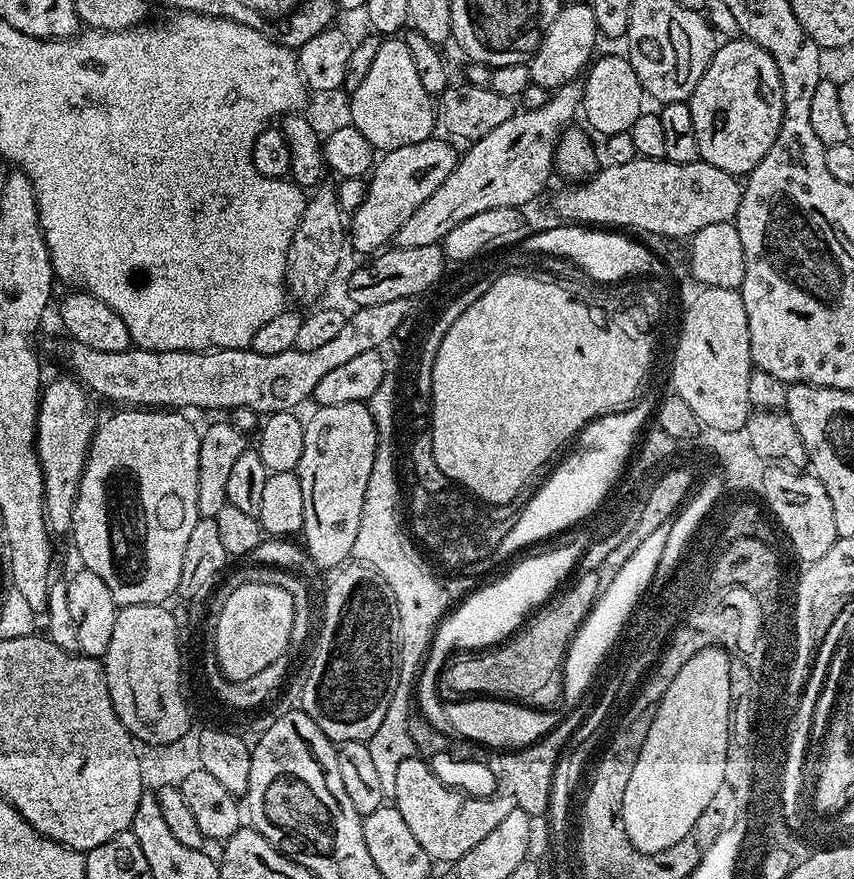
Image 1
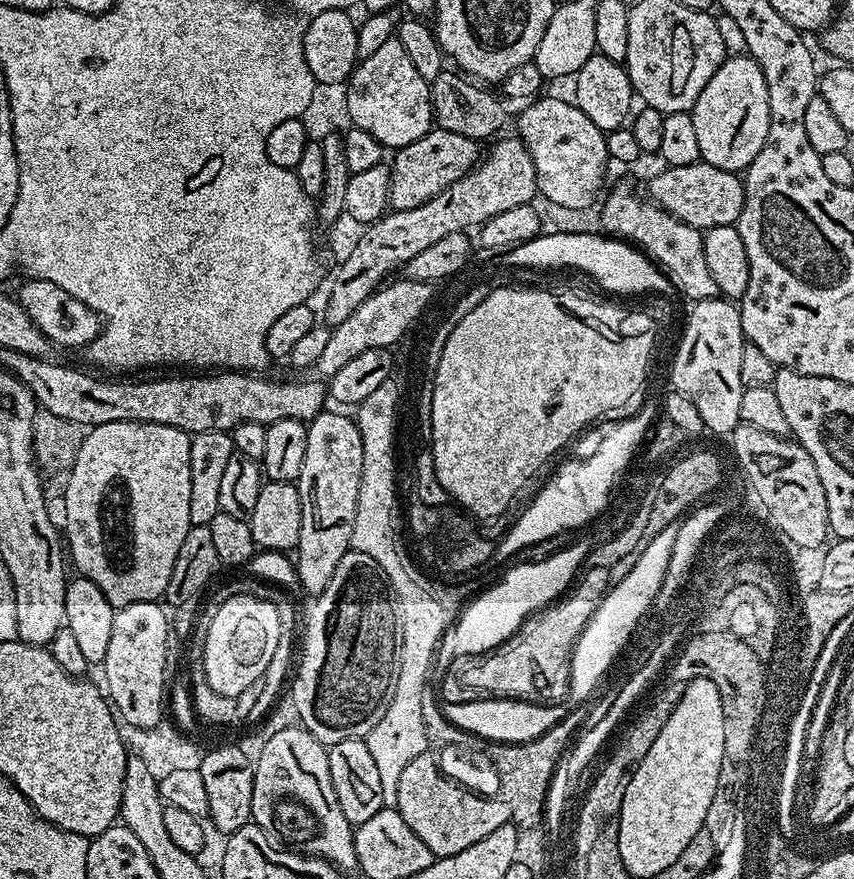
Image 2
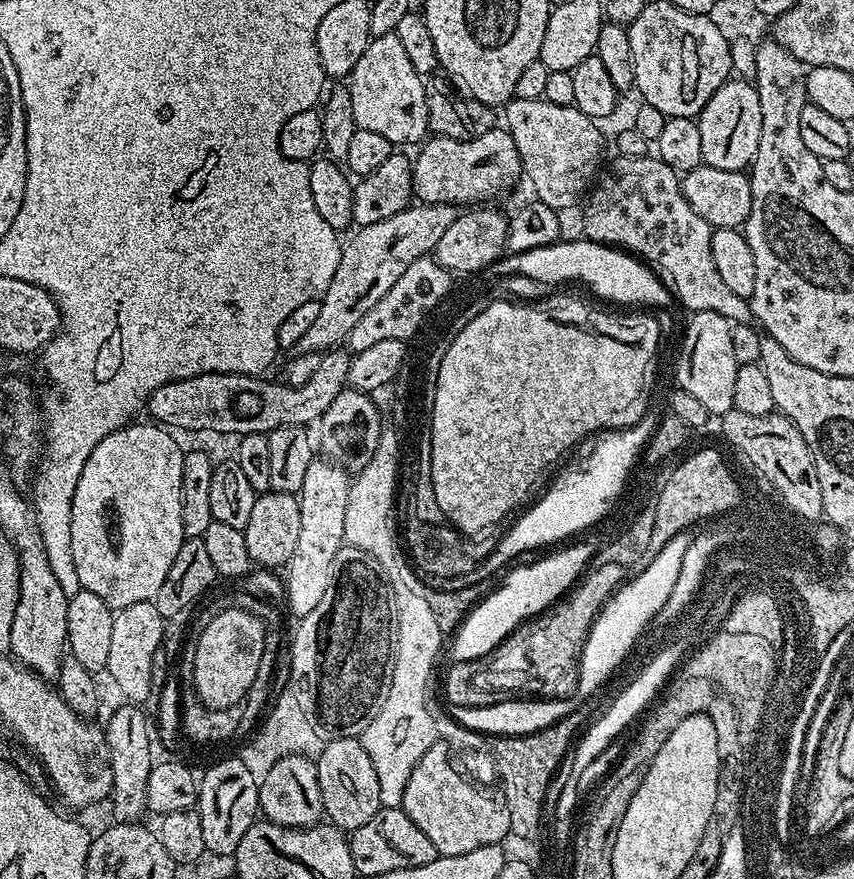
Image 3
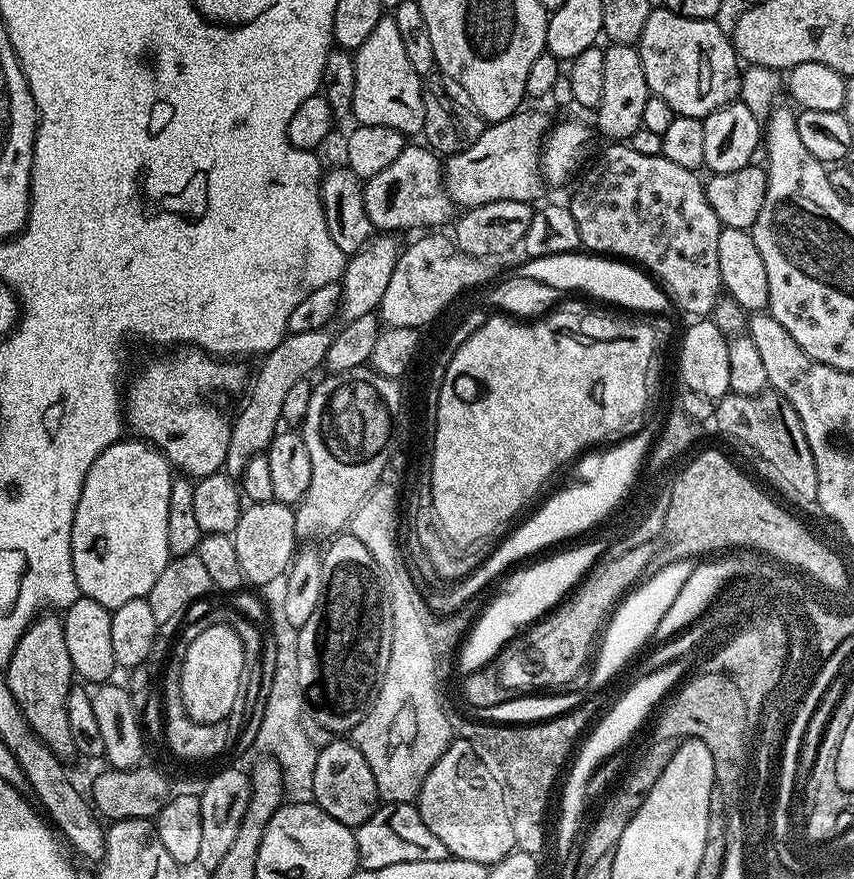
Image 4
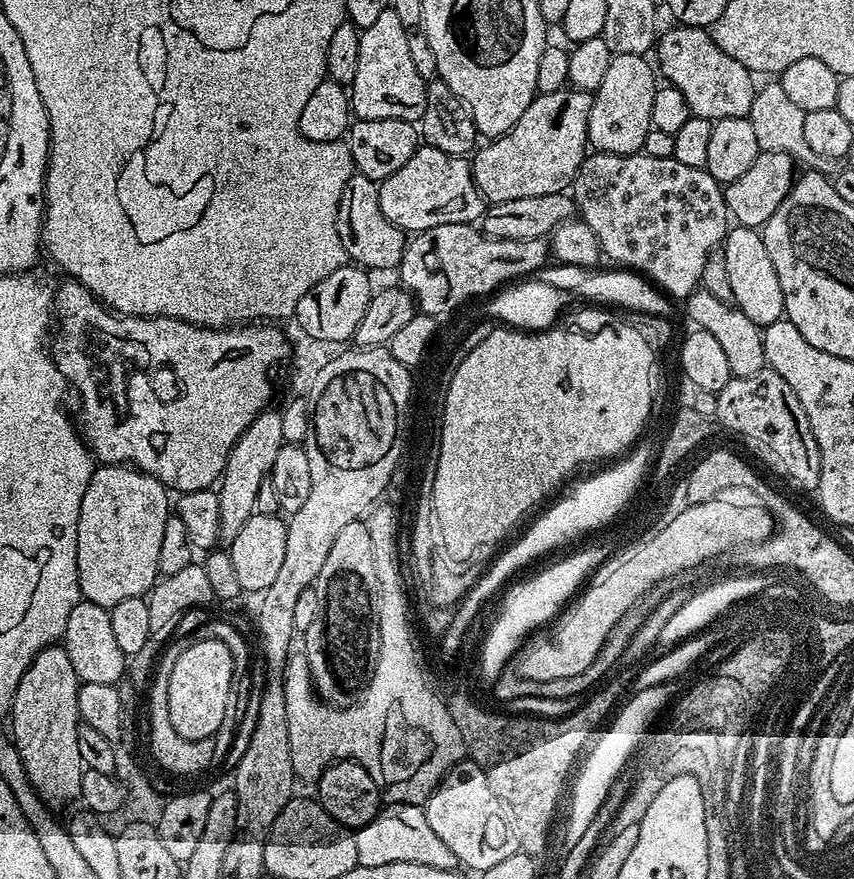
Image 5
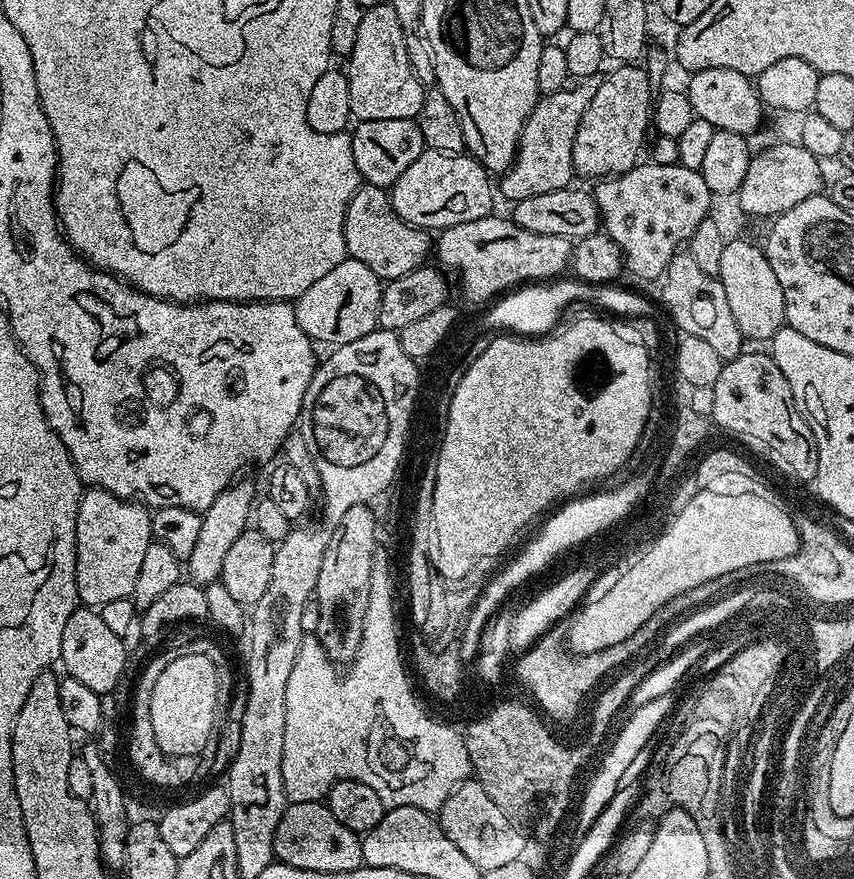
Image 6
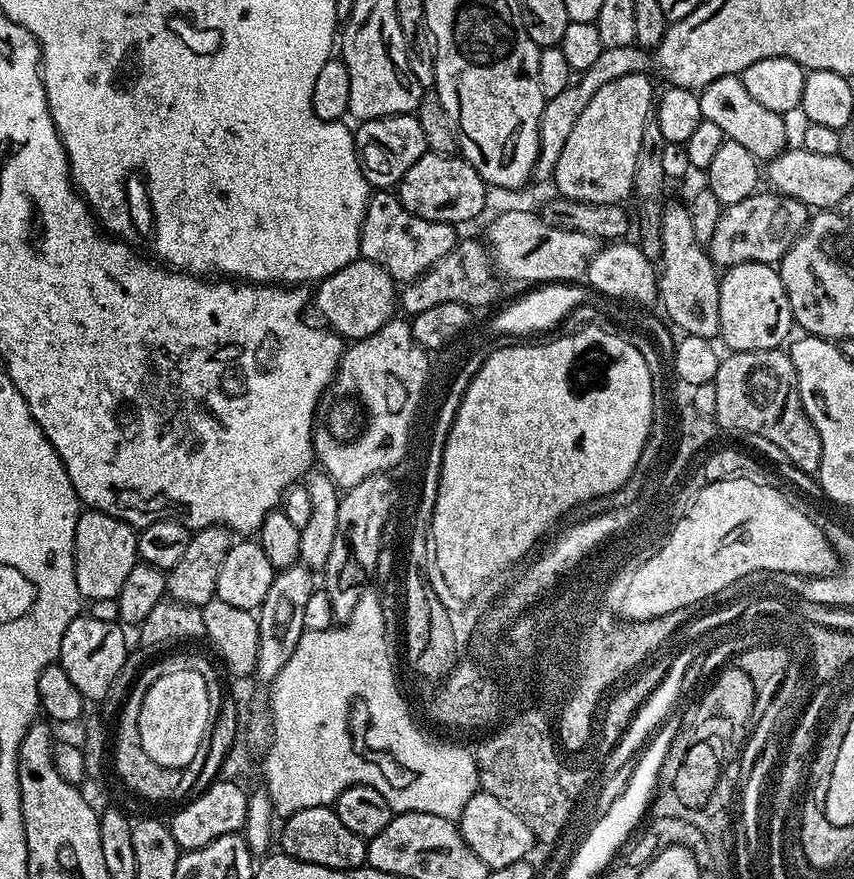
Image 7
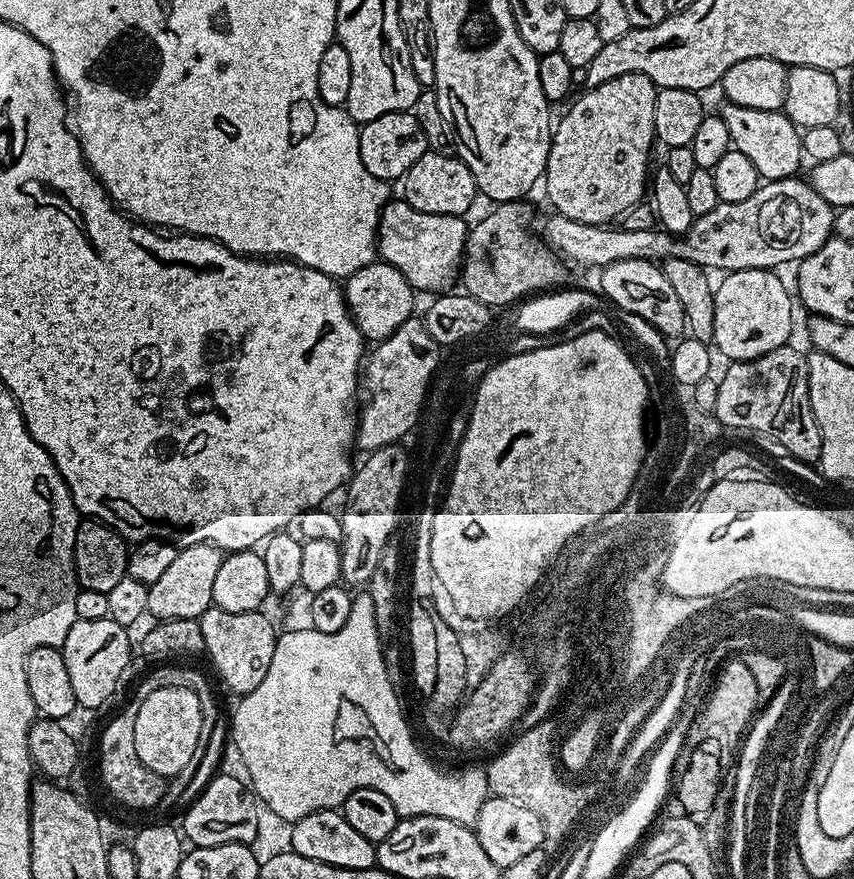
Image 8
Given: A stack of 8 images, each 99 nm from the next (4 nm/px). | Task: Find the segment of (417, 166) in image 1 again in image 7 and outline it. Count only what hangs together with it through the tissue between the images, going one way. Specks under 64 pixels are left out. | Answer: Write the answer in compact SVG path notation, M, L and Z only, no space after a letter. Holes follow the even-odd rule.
M620 46L618 48L605 48L602 54L598 54L598 59L590 70L579 73L568 85L558 98L550 98L546 101L540 119L540 153L536 159L535 179L551 181L554 176L554 168L558 166L558 158L562 155L563 148L566 147L566 138L570 138L570 130L574 130L574 122L578 122L578 114L586 110L586 105L590 103L590 98L606 86L606 82L614 82L614 78L622 78L626 74L635 72L647 73L649 53L639 46Z

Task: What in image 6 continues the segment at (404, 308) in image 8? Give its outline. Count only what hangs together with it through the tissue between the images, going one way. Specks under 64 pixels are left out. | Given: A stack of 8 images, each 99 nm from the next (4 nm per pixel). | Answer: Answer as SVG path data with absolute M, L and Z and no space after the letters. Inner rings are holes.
M345 258L325 274L313 280L308 290L295 297L294 307L298 326L317 345L339 346L358 342L378 327L378 306L382 302L384 284L370 270L370 266L351 258Z

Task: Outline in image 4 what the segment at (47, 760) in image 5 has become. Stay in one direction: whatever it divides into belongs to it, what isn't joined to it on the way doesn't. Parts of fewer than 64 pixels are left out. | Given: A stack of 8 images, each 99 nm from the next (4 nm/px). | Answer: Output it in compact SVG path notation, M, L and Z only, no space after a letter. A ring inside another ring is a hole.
M41 614L18 638L14 654L6 669L10 694L18 702L26 722L42 738L42 742L57 758L77 755L74 738L70 738L70 722L66 722L66 698L74 687L70 650L66 650L64 621L56 614Z

